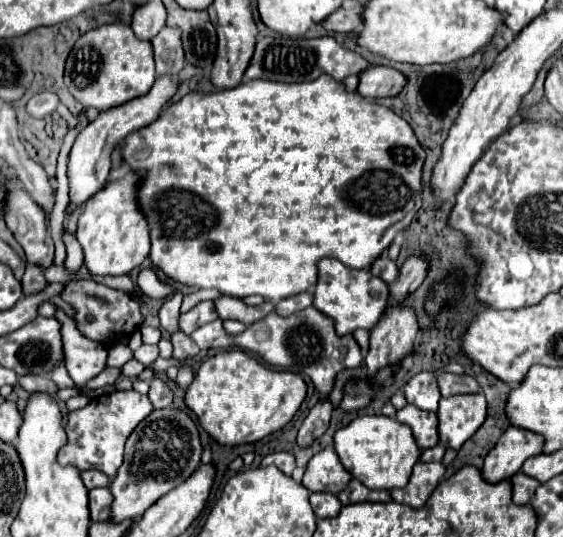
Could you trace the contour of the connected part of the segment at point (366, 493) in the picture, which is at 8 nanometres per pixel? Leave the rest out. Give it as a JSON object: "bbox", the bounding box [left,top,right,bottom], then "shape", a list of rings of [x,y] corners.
{"bbox":[337,479,391,505],"shape":[[[351,479],[349,485],[337,495],[343,505],[349,503],[361,503],[361,501],[391,501],[389,491],[373,491],[361,485],[357,479]]]}

